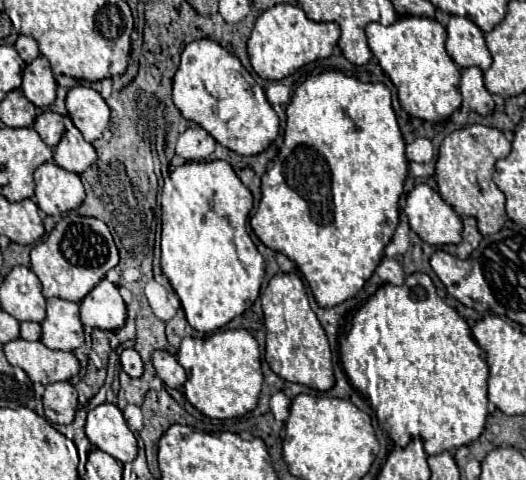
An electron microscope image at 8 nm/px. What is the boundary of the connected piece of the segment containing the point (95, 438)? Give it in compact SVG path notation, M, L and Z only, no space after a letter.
M101 404L87 414L87 438L111 454L115 460L127 464L137 458L137 440L129 430L121 410L115 404Z

